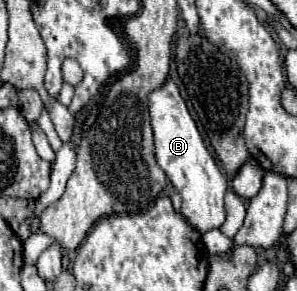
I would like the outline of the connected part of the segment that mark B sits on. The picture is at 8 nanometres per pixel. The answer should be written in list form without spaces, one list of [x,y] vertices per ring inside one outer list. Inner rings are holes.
[[[166,80],[166,84],[160,90],[154,90],[150,96],[150,118],[152,118],[152,130],[154,130],[154,146],[156,146],[156,162],[166,172],[172,186],[182,196],[182,210],[180,214],[186,218],[186,222],[196,228],[198,232],[208,232],[214,228],[220,228],[226,220],[224,212],[224,192],[228,188],[228,182],[220,168],[216,166],[214,158],[206,150],[206,144],[196,128],[196,122],[192,120],[186,102],[182,100],[178,86],[172,80]]]

